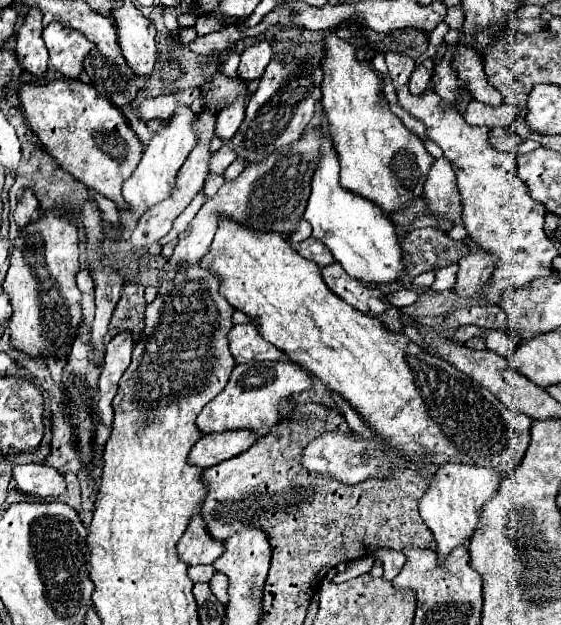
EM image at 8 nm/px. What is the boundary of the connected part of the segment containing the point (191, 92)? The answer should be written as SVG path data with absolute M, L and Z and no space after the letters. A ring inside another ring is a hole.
M187 89L187 91L179 91L179 93L159 95L159 97L155 97L155 99L147 99L147 101L139 107L139 115L141 115L141 119L145 119L145 121L151 121L151 119L169 121L179 105L191 107L193 101L195 101L199 95L201 95L201 89Z

